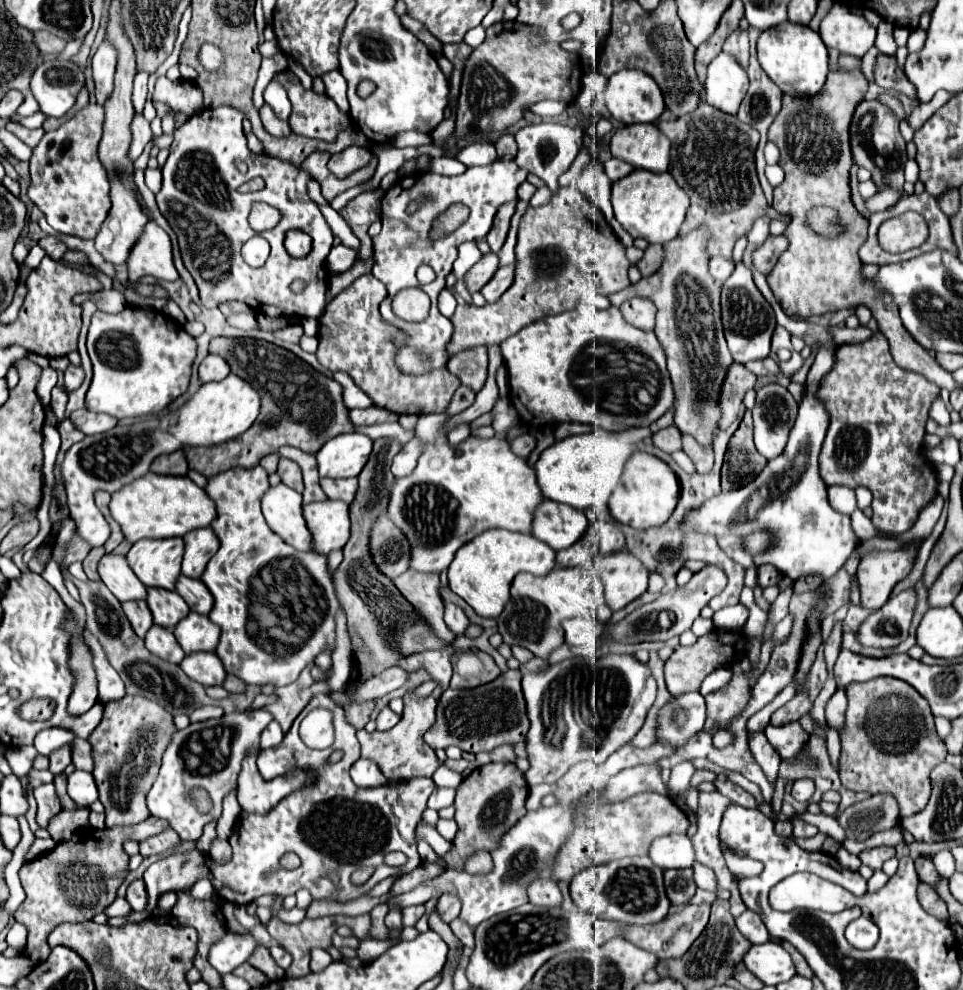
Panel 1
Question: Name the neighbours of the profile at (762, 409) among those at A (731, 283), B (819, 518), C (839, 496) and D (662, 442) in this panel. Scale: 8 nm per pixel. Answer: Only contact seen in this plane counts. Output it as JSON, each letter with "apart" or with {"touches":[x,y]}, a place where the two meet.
{"A":"apart","B":{"touches":[788,435]},"C":"apart","D":"apart"}

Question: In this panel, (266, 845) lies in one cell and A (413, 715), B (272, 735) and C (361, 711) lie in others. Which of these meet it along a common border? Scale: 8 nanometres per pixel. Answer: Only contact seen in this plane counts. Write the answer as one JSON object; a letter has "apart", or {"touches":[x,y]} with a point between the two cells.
{"A":{"touches":[414,778]},"B":{"touches":[275,745]},"C":{"touches":[347,720]}}

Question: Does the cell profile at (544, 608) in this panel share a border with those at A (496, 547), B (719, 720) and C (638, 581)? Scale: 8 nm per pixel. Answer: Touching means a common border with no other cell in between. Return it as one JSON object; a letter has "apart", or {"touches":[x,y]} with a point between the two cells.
{"A":{"touches":[511,583]},"B":"apart","C":{"touches":[602,587]}}

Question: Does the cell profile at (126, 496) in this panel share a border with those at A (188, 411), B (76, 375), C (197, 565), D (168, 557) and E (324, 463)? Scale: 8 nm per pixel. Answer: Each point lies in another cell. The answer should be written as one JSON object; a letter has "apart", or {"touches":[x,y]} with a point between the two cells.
{"A":{"touches":[130,482]},"B":"apart","C":{"touches":[195,528]},"D":{"touches":[157,538]},"E":"apart"}

